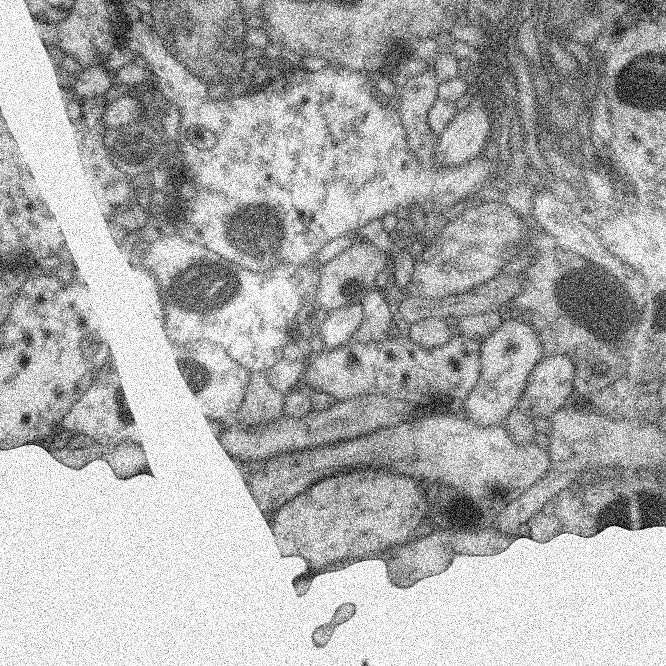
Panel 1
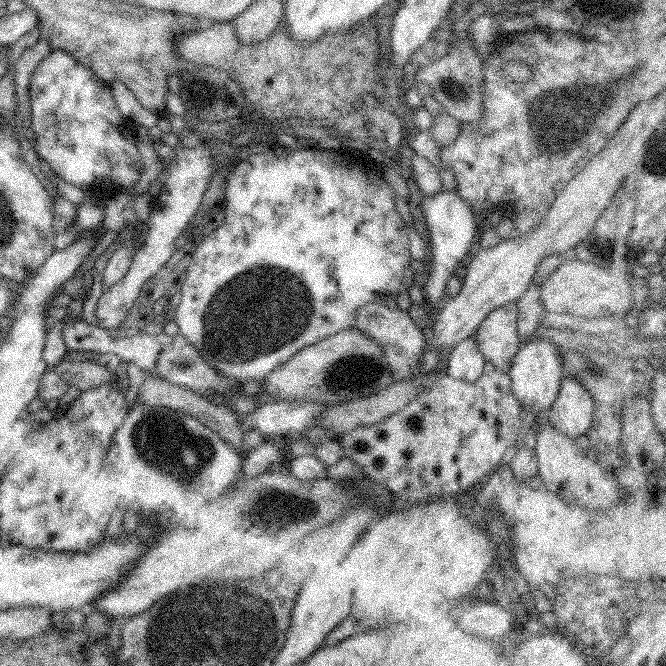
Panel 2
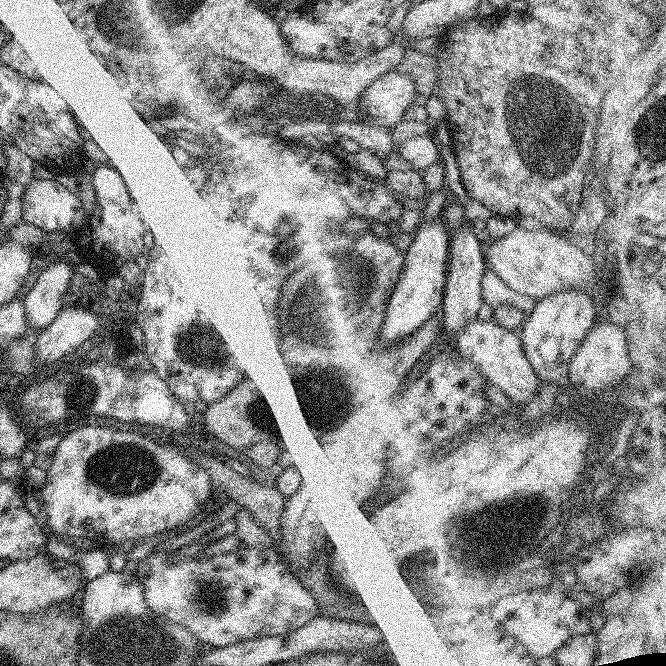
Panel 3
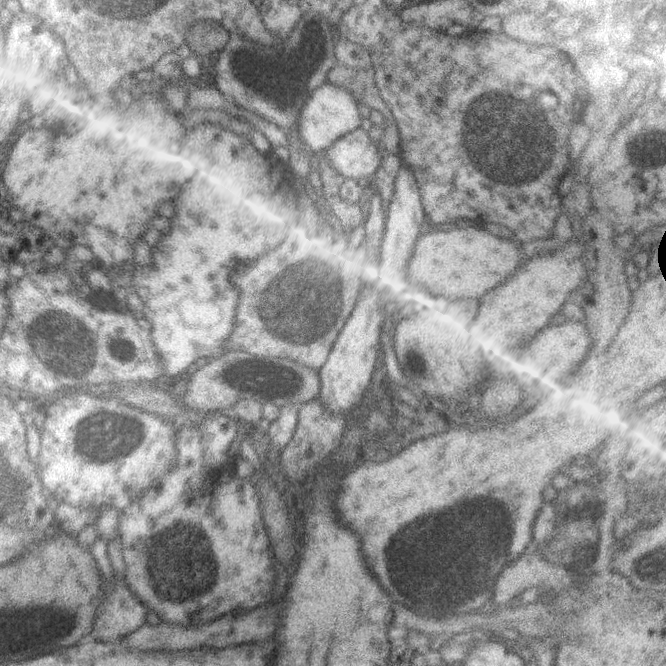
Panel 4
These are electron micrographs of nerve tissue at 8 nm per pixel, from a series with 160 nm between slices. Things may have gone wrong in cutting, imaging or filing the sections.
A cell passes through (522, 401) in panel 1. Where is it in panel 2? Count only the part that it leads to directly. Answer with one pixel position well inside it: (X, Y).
(572, 413)

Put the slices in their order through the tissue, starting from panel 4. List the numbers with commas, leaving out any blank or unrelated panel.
4, 3, 2, 1

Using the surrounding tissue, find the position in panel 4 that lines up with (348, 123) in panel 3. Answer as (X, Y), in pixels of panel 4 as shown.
(314, 123)

